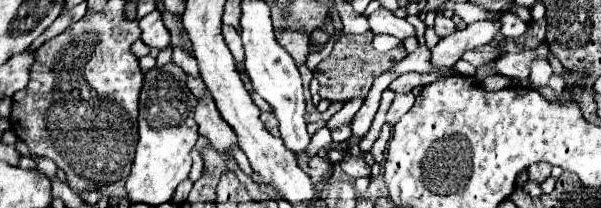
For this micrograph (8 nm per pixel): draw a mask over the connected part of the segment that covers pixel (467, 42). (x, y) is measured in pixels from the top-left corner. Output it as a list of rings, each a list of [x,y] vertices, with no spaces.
[[[481,20],[469,24],[465,30],[457,30],[447,38],[441,38],[439,44],[431,50],[431,64],[435,68],[453,68],[467,50],[475,50],[491,44],[499,28],[501,28],[499,22]]]

